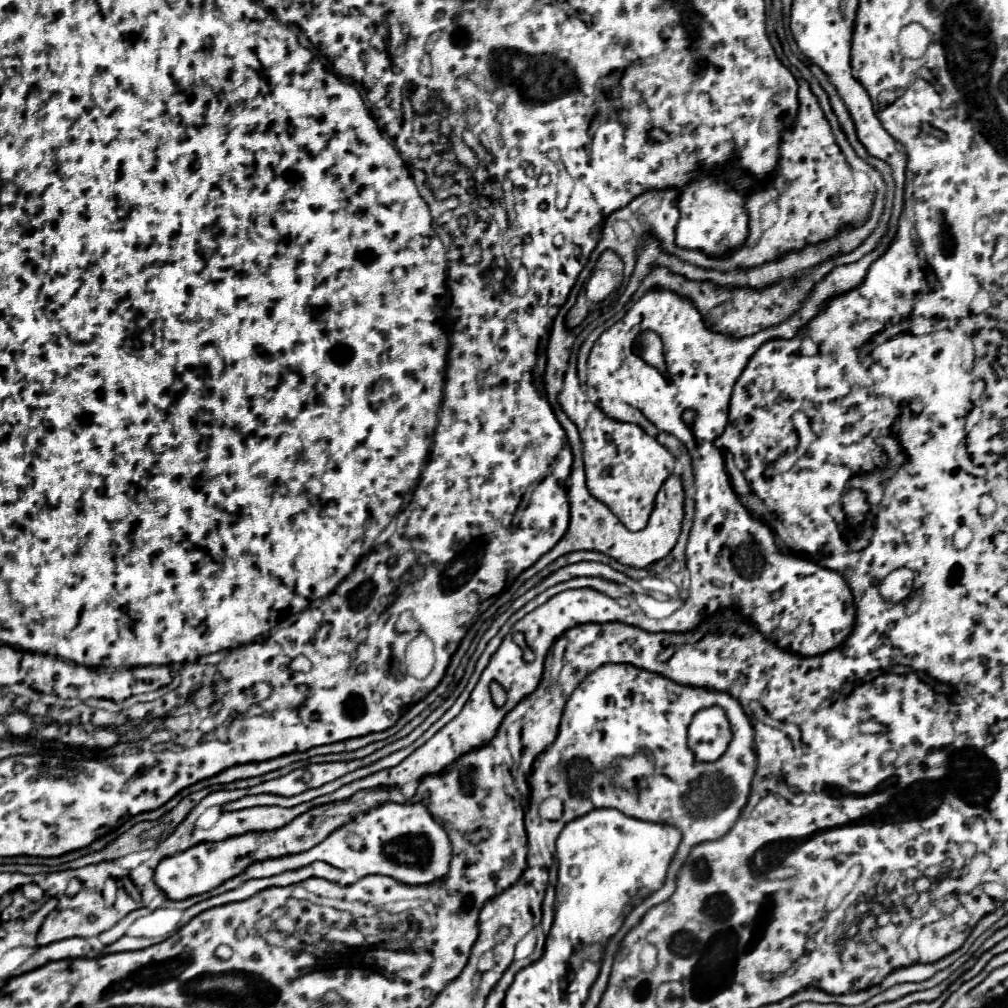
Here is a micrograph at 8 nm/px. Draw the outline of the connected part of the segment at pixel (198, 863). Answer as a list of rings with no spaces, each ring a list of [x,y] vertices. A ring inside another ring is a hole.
[[[385,786],[385,788],[375,788],[375,790],[359,790],[343,802],[331,802],[331,804],[311,808],[305,814],[291,820],[289,824],[285,824],[283,828],[269,830],[269,832],[247,832],[241,836],[231,836],[221,842],[205,842],[205,844],[197,844],[185,852],[179,852],[175,856],[169,856],[169,858],[161,860],[161,864],[157,866],[155,884],[171,900],[181,900],[181,898],[189,898],[193,894],[203,894],[209,888],[221,886],[223,882],[227,882],[227,878],[235,876],[235,870],[245,870],[253,862],[267,860],[267,858],[279,858],[279,856],[293,854],[293,852],[305,852],[305,850],[313,848],[315,844],[325,840],[333,830],[337,830],[345,822],[353,820],[357,814],[369,812],[371,808],[375,808],[375,804],[383,804],[383,802],[405,804],[407,800],[397,786],[395,788]]]

